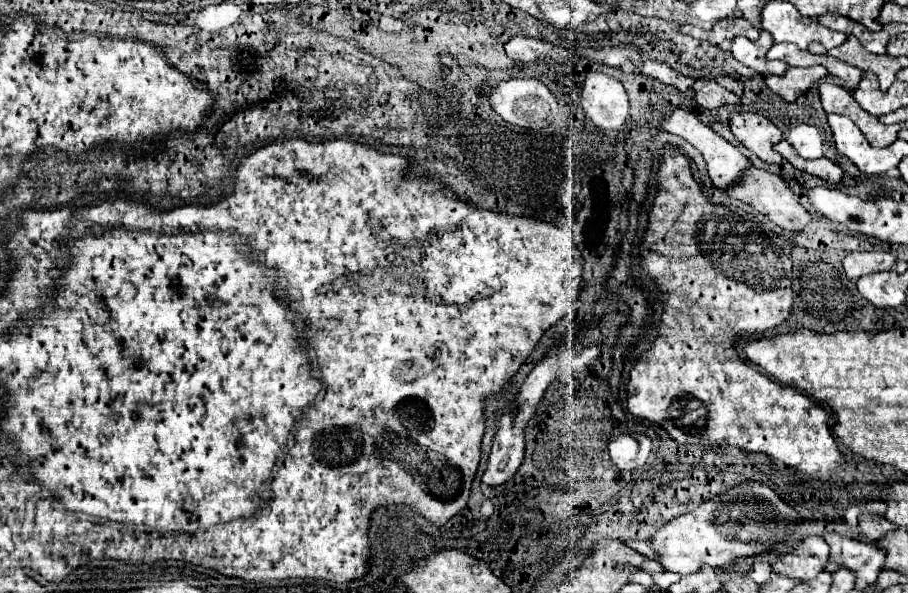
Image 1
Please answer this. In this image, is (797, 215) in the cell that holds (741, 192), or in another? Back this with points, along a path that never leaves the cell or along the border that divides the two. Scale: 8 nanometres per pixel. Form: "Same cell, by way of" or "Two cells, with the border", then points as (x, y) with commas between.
Same cell, by way of (770, 193)

